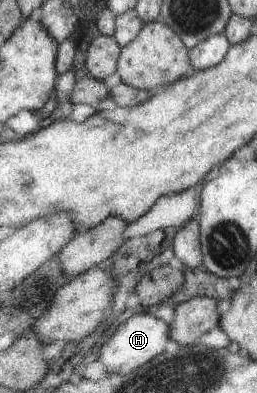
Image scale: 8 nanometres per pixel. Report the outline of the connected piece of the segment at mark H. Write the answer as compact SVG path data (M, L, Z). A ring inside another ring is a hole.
M150 313L135 314L124 324L120 324L116 332L104 338L104 342L98 348L96 362L106 370L108 375L128 374L164 352L164 344L170 338L170 329L171 324L166 324Z

